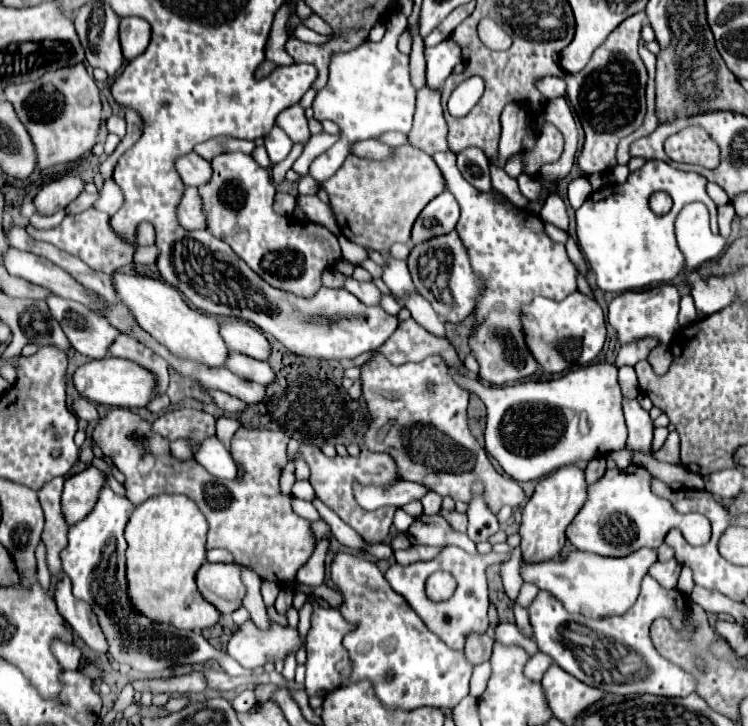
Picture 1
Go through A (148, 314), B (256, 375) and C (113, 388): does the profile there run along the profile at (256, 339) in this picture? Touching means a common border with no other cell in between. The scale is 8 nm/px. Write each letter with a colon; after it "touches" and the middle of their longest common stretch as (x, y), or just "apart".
A: touches (220, 335)
B: touches (247, 355)
C: apart

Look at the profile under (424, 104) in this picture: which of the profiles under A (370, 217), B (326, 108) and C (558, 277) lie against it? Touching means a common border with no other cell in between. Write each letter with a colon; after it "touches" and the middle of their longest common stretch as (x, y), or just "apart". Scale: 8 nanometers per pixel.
A: touches (419, 149)
B: touches (414, 111)
C: touches (440, 151)

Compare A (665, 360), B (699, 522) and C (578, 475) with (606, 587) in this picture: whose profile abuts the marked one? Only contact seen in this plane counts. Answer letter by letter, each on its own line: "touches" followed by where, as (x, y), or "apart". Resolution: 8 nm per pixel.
A: apart
B: touches (613, 556)
C: touches (536, 561)

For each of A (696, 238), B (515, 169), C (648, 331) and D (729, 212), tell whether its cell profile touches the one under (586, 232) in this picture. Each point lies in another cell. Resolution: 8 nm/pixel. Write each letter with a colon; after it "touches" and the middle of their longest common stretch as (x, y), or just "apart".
A: touches (675, 232)
B: apart
C: touches (640, 289)
D: touches (717, 220)

